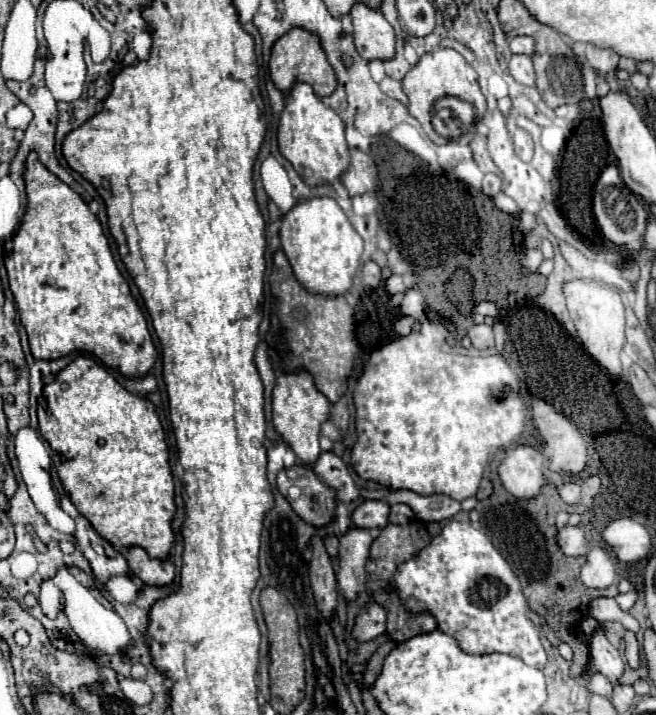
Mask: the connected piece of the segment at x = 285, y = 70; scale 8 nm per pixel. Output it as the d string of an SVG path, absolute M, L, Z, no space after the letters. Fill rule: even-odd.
M298 27L294 31L288 31L286 35L282 35L282 39L278 39L278 43L274 43L272 57L270 57L270 77L276 85L276 89L280 89L284 95L288 95L288 91L296 83L312 85L312 89L318 97L328 97L336 89L334 71L332 71L330 63L326 61L326 53L322 51L318 39L314 39L314 35L310 35L308 31L302 31Z

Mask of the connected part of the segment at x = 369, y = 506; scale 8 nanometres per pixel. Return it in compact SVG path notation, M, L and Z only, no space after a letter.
M364 501L352 511L352 525L362 529L382 529L389 521L390 505L384 501Z

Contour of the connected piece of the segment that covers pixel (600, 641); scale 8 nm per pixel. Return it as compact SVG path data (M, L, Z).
M596 631L590 639L590 657L592 667L602 673L612 685L618 685L624 675L624 661L616 647L612 647L604 631Z

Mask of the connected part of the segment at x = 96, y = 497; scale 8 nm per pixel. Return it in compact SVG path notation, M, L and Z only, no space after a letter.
M78 357L56 381L46 385L38 399L40 433L52 447L52 461L74 507L92 527L116 549L142 547L154 559L166 559L174 545L172 519L176 515L174 479L168 465L168 447L156 415L156 407L138 395L128 393L94 359Z

